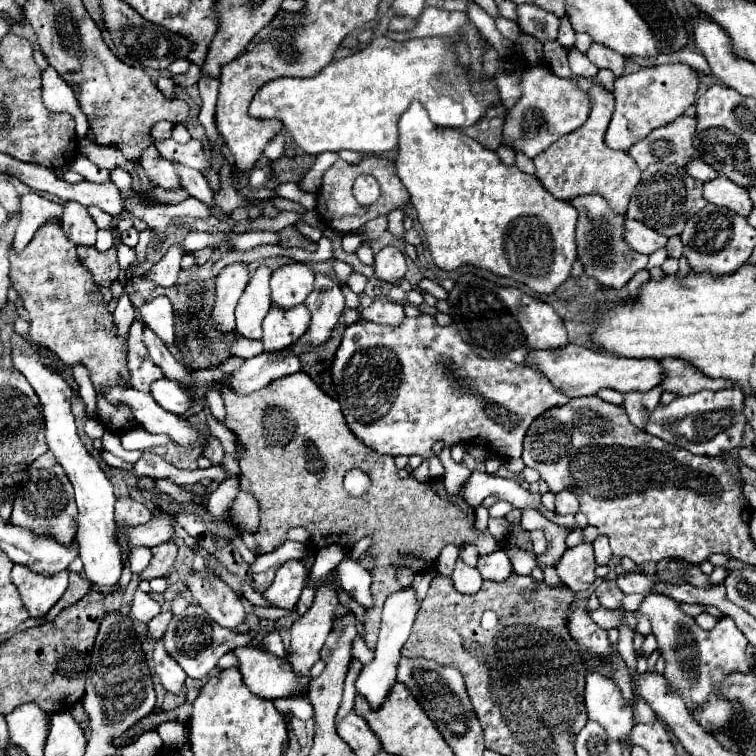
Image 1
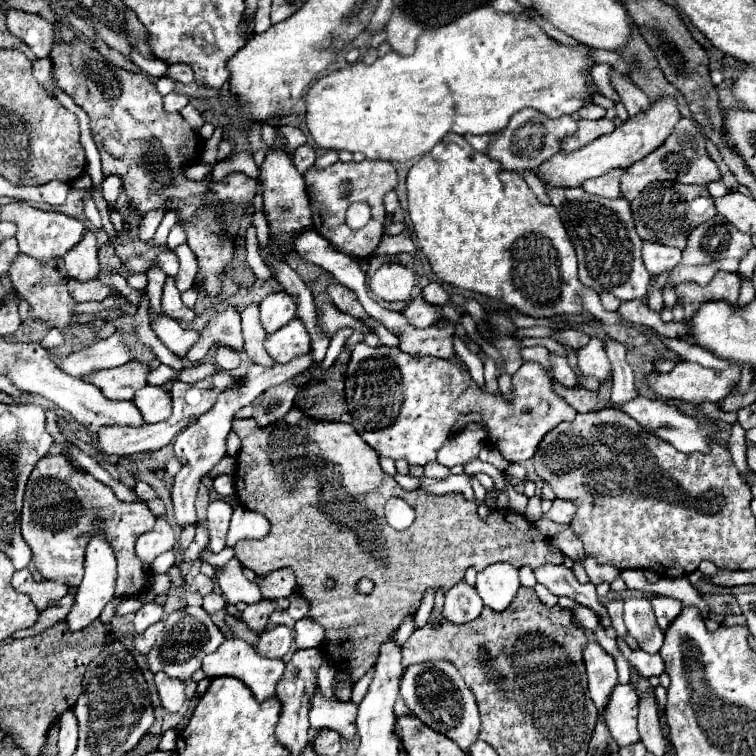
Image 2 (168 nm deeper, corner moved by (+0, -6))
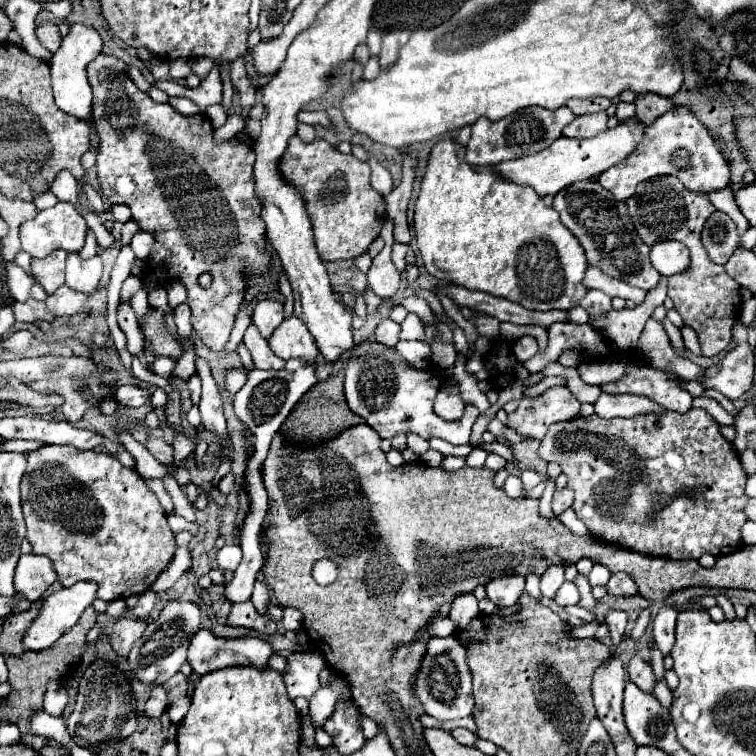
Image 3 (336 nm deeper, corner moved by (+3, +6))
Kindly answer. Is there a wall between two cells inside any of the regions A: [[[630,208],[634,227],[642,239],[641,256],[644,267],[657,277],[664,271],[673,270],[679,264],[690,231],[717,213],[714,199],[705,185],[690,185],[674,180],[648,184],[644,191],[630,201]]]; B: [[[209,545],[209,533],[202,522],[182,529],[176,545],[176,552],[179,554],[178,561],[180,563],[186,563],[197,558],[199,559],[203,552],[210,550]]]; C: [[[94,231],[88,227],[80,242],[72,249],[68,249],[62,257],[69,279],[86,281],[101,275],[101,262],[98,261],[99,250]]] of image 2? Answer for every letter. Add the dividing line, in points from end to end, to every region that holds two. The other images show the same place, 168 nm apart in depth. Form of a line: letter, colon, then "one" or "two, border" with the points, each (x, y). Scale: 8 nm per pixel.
A: two, border (642, 241), (648, 239), (677, 247), (681, 250)
B: two, border (195, 525), (194, 536), (187, 547), (179, 554)
C: one

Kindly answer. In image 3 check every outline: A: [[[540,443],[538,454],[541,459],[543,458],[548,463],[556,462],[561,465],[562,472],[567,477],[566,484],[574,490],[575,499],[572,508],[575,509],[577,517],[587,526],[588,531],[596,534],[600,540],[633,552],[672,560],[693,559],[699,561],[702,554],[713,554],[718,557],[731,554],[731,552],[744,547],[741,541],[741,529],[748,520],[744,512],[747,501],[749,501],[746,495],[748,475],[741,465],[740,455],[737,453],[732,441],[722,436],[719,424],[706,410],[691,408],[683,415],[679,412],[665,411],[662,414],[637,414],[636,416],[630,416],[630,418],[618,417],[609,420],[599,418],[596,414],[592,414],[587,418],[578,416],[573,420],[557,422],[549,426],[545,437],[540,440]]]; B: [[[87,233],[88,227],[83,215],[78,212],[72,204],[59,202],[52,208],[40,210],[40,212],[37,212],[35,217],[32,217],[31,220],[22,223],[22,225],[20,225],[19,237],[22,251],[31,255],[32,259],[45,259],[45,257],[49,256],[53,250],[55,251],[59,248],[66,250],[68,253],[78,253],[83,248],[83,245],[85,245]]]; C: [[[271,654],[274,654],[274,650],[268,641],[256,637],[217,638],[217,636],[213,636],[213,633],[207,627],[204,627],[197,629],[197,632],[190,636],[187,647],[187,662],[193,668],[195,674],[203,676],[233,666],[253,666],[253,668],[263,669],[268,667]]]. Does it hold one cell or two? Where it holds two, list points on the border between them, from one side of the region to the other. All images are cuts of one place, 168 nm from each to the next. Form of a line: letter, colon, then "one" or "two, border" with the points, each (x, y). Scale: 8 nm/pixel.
A: one
B: one
C: one

